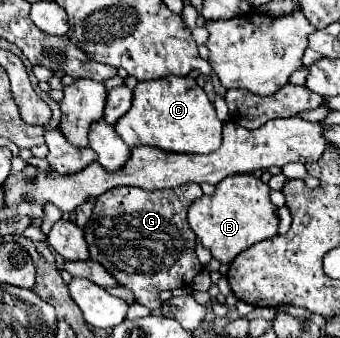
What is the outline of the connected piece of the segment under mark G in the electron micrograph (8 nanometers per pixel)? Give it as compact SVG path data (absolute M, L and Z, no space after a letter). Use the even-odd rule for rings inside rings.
M199 184L157 192L121 186L101 194L95 200L93 216L83 228L89 258L103 264L121 286L129 288L137 304L153 312L161 310L159 292L185 288L203 270L195 256L197 238L187 222L187 208L201 194Z

